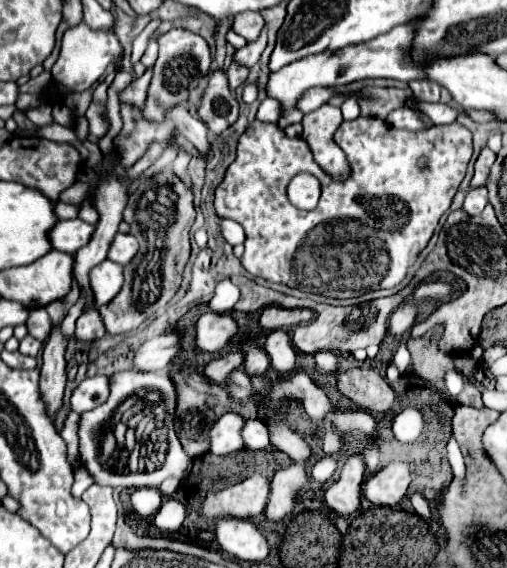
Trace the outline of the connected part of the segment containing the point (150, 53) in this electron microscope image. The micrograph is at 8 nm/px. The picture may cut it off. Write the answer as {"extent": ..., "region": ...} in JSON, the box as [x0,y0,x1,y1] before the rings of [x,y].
{"extent":[141,33,159,67],"region":[[[153,33],[151,35],[151,39],[149,39],[149,45],[147,45],[147,49],[145,49],[145,53],[143,53],[143,57],[141,57],[141,63],[145,65],[145,67],[151,67],[155,61],[157,61],[157,39],[159,39],[159,33]]]}

